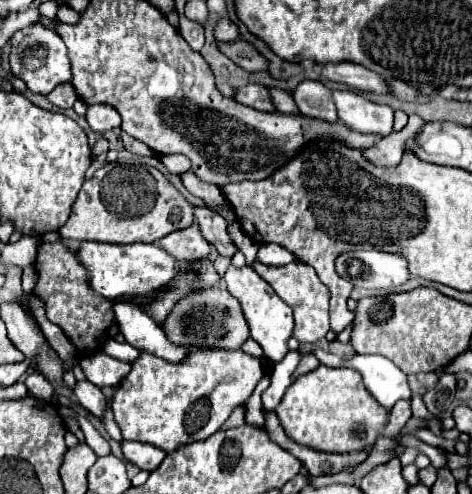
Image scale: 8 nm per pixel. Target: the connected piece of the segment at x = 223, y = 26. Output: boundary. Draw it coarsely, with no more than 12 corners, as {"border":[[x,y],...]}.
{"border":[[221,17],[215,25],[217,41],[239,39],[237,25],[227,17]]}

